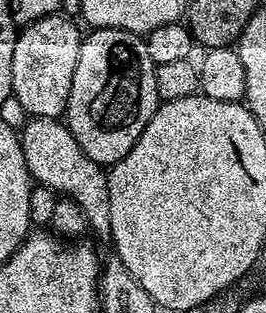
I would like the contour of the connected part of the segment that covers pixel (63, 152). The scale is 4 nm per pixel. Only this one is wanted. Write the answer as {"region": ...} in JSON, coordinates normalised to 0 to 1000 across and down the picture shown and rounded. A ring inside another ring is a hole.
{"region":[[[113,374],[75,415],[75,447],[117,569],[139,588],[173,591],[199,604],[207,617],[233,629],[274,636],[301,661],[301,674],[316,674],[335,741],[342,748],[353,741],[361,754],[391,757],[391,764],[410,760],[414,639],[406,636],[406,585],[398,581],[402,543],[387,530],[361,524],[346,508],[331,508],[331,495],[316,495],[301,457],[286,457],[263,409],[229,383],[195,374]]]}

